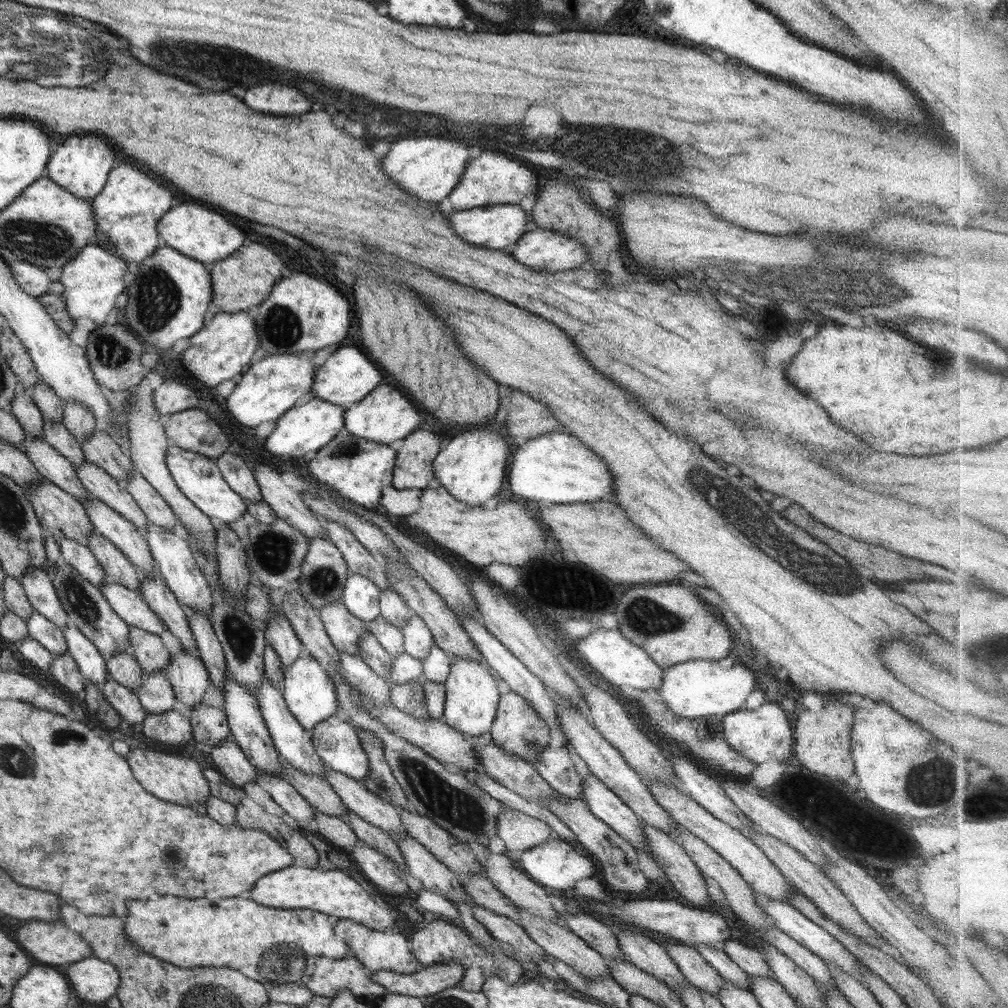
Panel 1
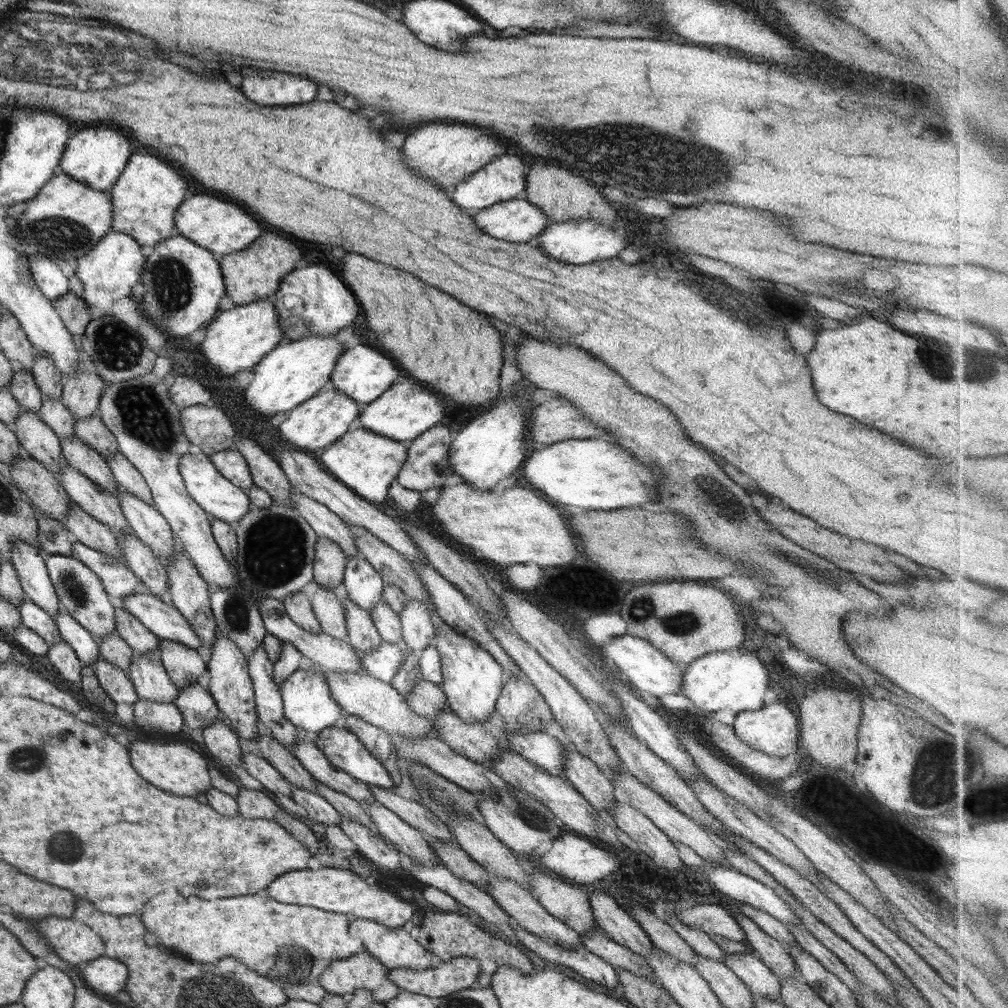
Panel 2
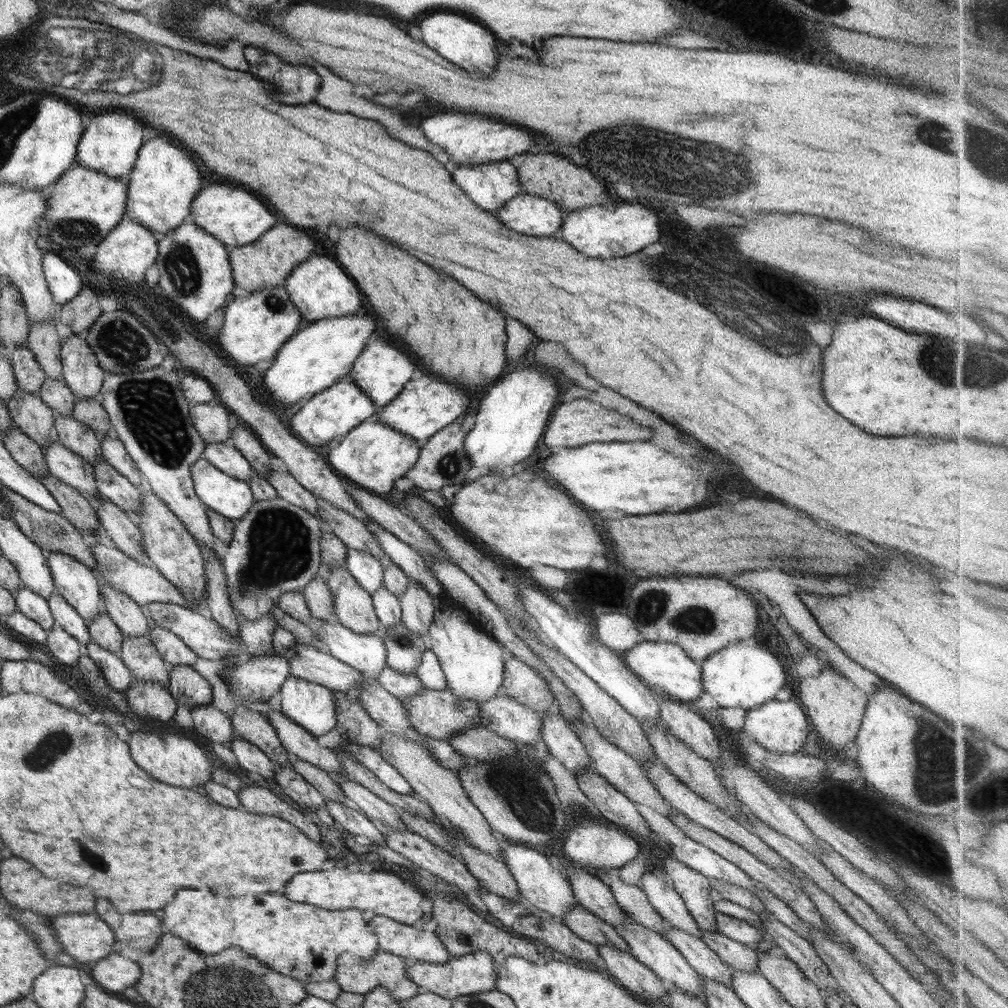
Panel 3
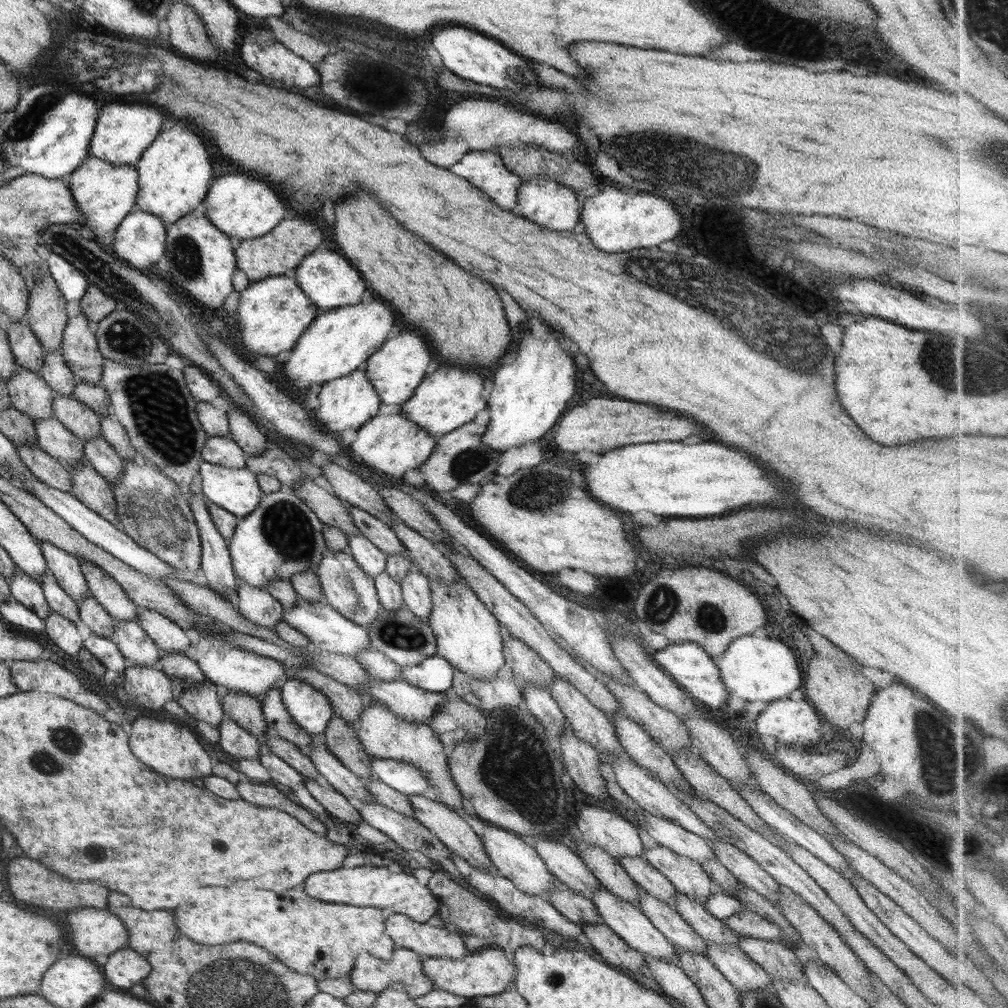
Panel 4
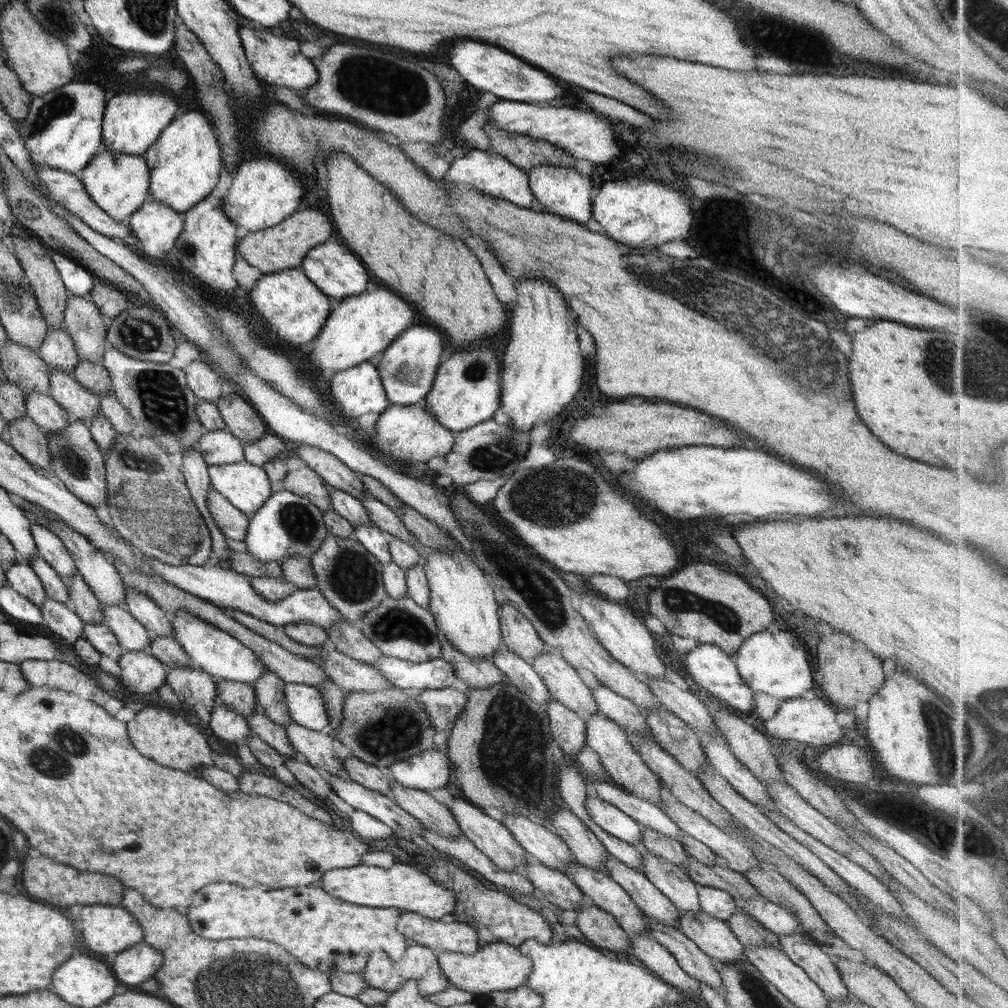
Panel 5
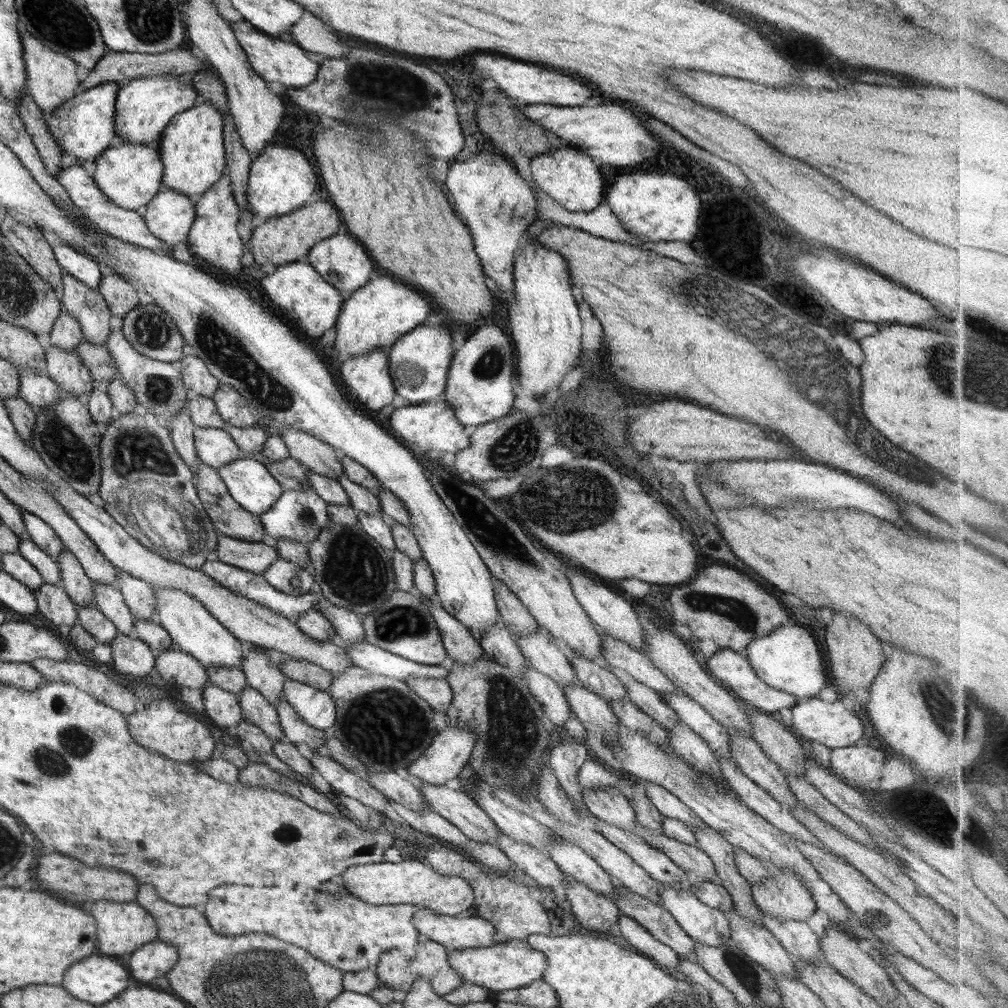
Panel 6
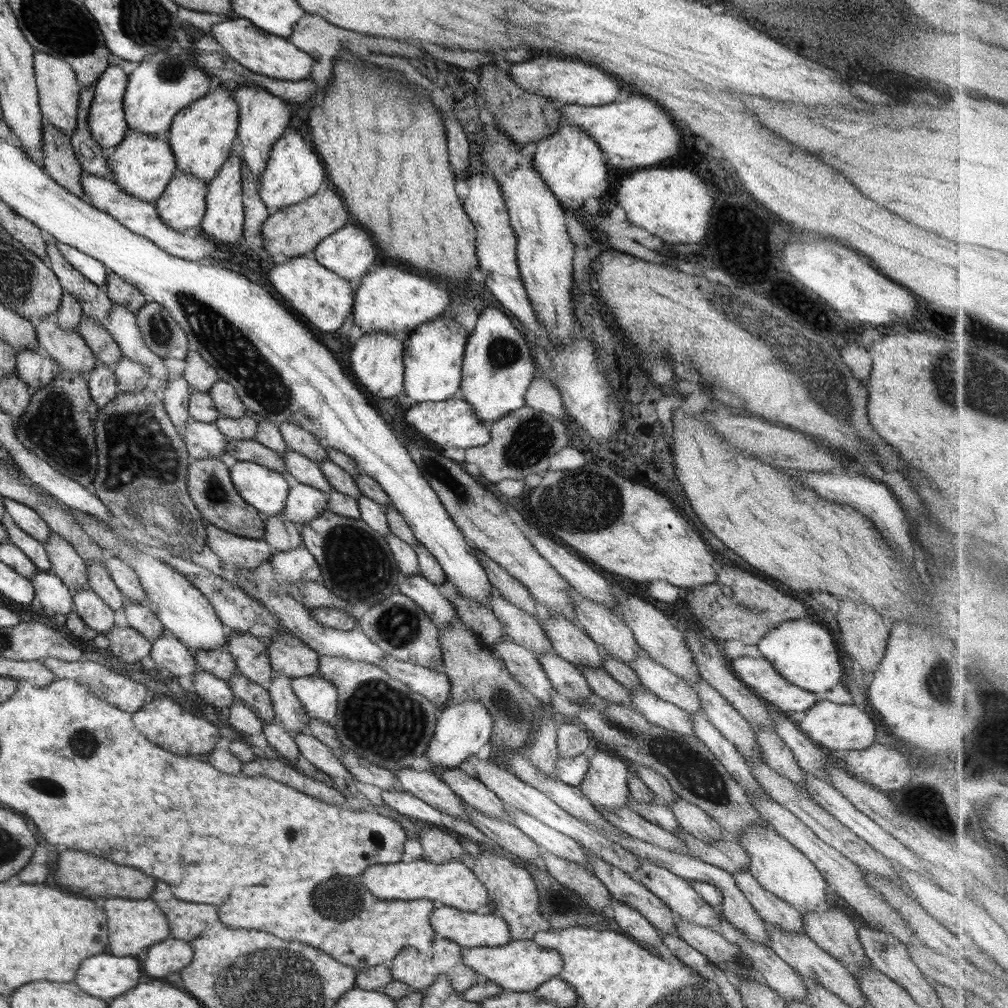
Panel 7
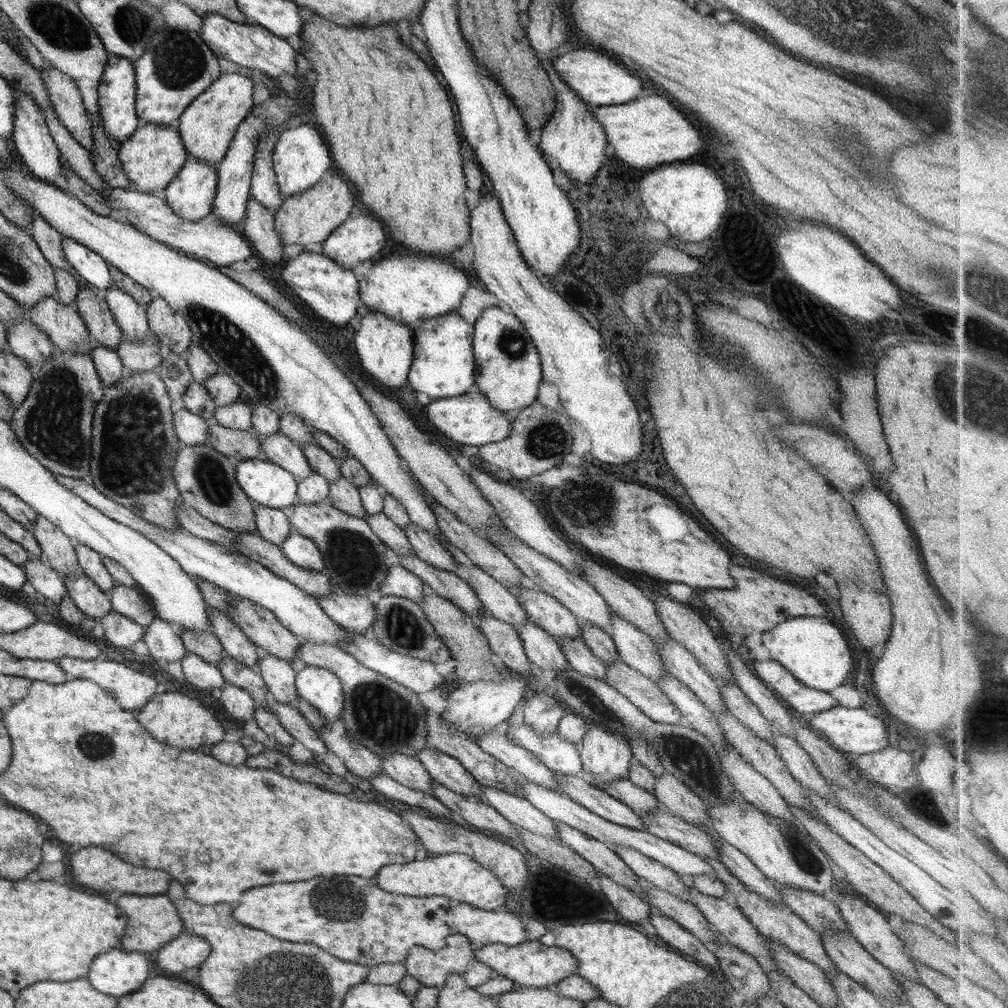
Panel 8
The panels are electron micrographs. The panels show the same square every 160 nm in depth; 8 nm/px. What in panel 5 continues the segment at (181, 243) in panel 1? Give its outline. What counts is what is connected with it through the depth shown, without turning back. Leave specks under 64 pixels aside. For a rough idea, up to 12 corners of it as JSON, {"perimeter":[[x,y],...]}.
{"perimeter":[[250,160],[232,173],[224,214],[256,232],[296,213],[298,172]]}

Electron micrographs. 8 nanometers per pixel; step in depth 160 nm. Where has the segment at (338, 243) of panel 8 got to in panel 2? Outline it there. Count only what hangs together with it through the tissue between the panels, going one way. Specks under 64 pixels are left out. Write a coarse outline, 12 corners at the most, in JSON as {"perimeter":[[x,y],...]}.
{"perimeter":[[300,264],[272,297],[282,340],[337,334],[361,309],[324,265]]}

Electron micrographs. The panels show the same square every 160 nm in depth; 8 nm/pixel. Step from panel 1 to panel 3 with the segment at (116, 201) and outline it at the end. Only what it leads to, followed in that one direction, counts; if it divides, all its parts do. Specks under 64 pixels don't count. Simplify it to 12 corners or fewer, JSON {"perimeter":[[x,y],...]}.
{"perimeter":[[170,138],[140,147],[123,220],[163,235],[202,186]]}

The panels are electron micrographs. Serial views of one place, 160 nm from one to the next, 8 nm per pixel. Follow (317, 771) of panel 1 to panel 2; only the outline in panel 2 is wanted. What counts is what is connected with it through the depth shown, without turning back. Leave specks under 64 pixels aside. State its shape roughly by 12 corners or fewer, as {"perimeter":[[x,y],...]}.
{"perimeter":[[263,645],[247,659],[258,720],[291,751],[299,729],[285,715]]}

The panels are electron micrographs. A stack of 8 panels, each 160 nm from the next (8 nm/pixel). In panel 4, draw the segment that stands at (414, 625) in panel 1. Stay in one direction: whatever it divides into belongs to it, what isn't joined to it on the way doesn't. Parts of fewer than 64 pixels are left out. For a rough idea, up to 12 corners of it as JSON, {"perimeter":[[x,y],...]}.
{"perimeter":[[415,568],[401,581],[404,605],[424,622],[433,607],[429,578]]}

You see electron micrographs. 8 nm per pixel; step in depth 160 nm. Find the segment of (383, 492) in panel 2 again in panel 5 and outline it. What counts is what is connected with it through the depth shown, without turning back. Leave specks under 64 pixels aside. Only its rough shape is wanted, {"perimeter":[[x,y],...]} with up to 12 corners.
{"perimeter":[[420,401],[390,405],[369,444],[410,467],[448,454],[455,435]]}

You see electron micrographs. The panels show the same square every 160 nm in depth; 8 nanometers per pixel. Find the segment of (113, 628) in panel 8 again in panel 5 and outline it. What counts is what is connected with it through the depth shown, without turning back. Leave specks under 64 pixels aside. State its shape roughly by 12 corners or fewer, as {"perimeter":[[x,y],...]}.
{"perimeter":[[126,650],[119,680],[152,694],[166,684],[167,667],[148,650]]}

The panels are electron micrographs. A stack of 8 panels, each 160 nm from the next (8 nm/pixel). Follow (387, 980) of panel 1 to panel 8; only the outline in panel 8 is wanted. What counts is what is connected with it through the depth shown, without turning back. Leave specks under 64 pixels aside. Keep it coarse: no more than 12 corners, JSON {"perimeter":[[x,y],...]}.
{"perimeter":[[539,941],[487,944],[474,957],[516,988],[550,988],[579,961]]}

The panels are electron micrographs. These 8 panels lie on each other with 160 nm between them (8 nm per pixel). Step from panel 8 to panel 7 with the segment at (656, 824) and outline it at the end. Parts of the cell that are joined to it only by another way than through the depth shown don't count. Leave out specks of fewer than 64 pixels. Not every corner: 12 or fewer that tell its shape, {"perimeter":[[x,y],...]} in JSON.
{"perimeter":[[682,828],[675,835],[692,856],[731,875],[749,870],[738,840],[702,842]]}

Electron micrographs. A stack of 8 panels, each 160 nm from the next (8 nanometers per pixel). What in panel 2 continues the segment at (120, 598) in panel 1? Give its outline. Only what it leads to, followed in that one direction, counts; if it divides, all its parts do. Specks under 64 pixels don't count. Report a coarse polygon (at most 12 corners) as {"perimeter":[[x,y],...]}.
{"perimeter":[[132,593],[123,606],[160,639],[203,645],[187,618],[160,597]]}

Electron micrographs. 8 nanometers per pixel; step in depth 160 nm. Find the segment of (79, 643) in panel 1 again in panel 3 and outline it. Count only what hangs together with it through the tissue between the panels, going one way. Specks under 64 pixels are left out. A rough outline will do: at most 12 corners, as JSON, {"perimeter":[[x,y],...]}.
{"perimeter":[[63,596],[47,600],[55,622],[80,644],[91,642],[88,622]]}

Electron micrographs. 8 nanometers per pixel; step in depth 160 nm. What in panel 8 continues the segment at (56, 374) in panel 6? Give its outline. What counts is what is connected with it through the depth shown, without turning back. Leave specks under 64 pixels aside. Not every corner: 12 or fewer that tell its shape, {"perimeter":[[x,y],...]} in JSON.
{"perimeter":[[56,294],[31,307],[58,350],[88,352],[90,332],[74,305]]}

